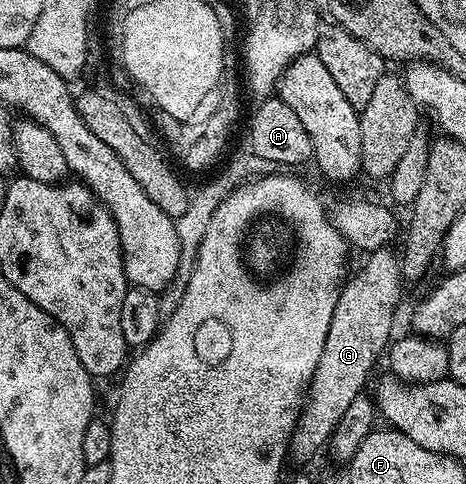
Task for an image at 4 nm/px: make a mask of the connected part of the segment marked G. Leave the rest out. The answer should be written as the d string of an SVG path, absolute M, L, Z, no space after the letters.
M388 250L371 251L365 257L368 259L364 267L340 286L334 320L330 322L330 332L326 334L322 357L318 360L318 368L314 368L312 385L308 387L300 418L288 442L288 458L291 461L308 462L319 452L320 446L329 445L346 408L350 408L351 402L365 393L364 385L376 361L379 358L381 361L390 345L392 321L400 306L400 289L405 289L406 283L401 259L397 255L395 258Z

